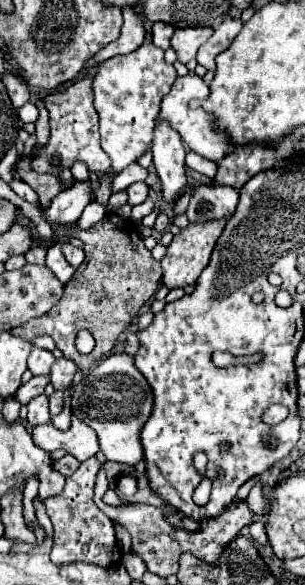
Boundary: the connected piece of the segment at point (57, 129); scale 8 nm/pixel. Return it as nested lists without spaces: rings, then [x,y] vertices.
[[[85,77],[81,81],[75,81],[73,85],[55,91],[45,97],[45,107],[49,111],[49,123],[51,123],[51,137],[45,147],[39,149],[37,157],[33,159],[33,169],[39,173],[59,173],[59,167],[53,167],[49,163],[53,153],[61,155],[61,167],[71,167],[77,159],[87,163],[89,171],[97,171],[97,175],[107,173],[111,169],[109,157],[99,145],[99,119],[97,111],[93,107],[93,89],[91,89],[91,77]]]

